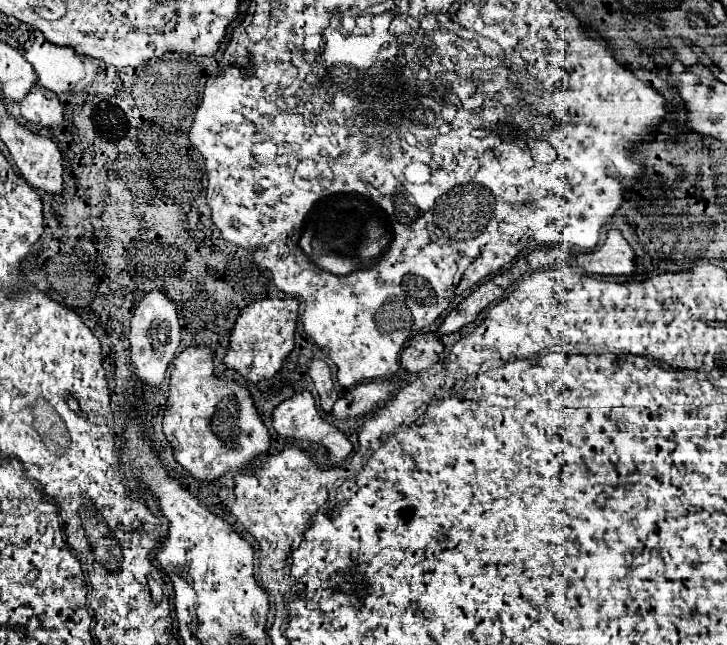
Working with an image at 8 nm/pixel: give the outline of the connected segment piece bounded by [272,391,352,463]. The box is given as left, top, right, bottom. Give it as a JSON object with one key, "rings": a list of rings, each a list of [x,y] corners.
{"rings":[[[302,391],[302,393],[294,393],[290,399],[282,401],[274,413],[272,413],[272,423],[274,423],[274,429],[278,435],[286,437],[286,439],[306,439],[310,443],[320,443],[328,449],[328,457],[332,463],[342,463],[348,453],[352,451],[352,443],[348,441],[348,437],[338,429],[334,427],[332,423],[328,423],[316,409],[316,403],[314,403],[314,397],[310,391]]]}

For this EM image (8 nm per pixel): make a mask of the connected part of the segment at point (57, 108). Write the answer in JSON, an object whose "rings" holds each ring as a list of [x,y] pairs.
{"rings":[[[34,85],[24,97],[24,101],[20,101],[20,113],[26,121],[50,129],[62,125],[64,121],[64,107],[58,101],[56,93],[38,85]]]}

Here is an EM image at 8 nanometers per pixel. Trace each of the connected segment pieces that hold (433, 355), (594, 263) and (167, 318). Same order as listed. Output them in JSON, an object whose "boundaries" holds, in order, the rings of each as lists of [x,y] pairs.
{"boundaries":[[[[418,333],[402,351],[402,369],[406,373],[420,373],[436,365],[442,357],[444,345],[434,333]]],[[[610,229],[602,249],[580,253],[578,263],[584,271],[594,275],[630,275],[636,269],[634,253],[620,231]]],[[[154,289],[142,297],[130,321],[128,339],[132,349],[132,361],[138,369],[138,377],[148,385],[158,385],[164,379],[170,361],[176,357],[176,349],[180,343],[180,323],[178,323],[176,303],[164,289]]]]}

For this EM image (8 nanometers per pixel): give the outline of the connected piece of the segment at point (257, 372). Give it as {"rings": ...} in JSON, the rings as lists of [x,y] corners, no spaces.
{"rings":[[[262,299],[252,303],[244,313],[240,313],[232,337],[230,337],[230,349],[224,357],[224,363],[232,369],[236,369],[244,379],[258,383],[262,379],[274,377],[286,355],[294,349],[294,329],[298,319],[298,299]]]}

